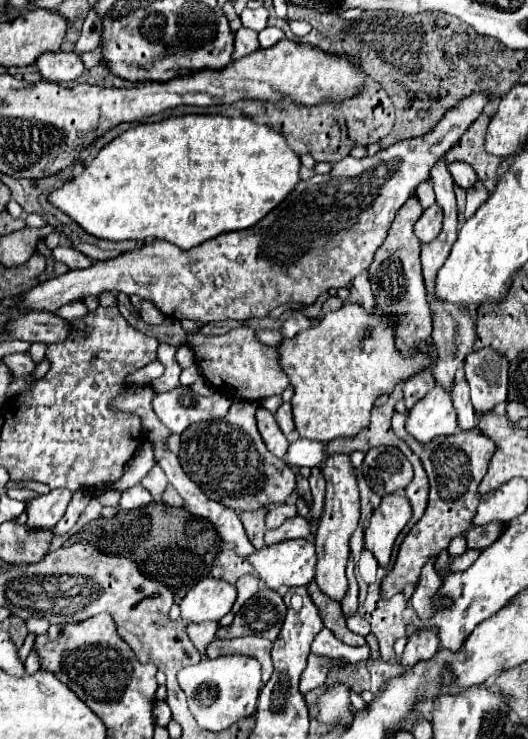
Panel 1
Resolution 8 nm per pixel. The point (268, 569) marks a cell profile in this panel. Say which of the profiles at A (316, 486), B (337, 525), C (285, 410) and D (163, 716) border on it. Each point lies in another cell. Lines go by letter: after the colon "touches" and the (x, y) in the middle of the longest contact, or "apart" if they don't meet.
A: apart
B: touches (316, 556)
C: apart
D: apart

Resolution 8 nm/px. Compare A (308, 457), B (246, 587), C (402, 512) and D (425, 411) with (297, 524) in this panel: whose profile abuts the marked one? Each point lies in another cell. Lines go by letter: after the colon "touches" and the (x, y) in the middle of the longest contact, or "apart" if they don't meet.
A: apart
B: apart
C: apart
D: apart

